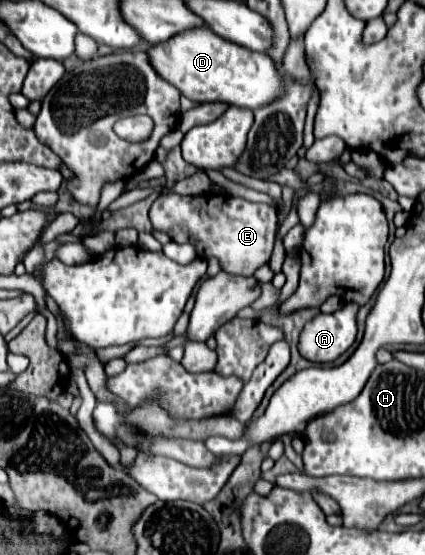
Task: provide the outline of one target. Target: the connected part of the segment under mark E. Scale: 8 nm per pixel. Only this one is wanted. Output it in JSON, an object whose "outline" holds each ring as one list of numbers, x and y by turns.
{"outline":[[179,193,159,195,149,211,155,229,169,233,173,241,191,243,199,257,217,257,221,269,233,275,253,275,265,265,273,253,273,239,277,231,277,209,265,203,251,203,241,197,215,197,213,193,185,197]]}

